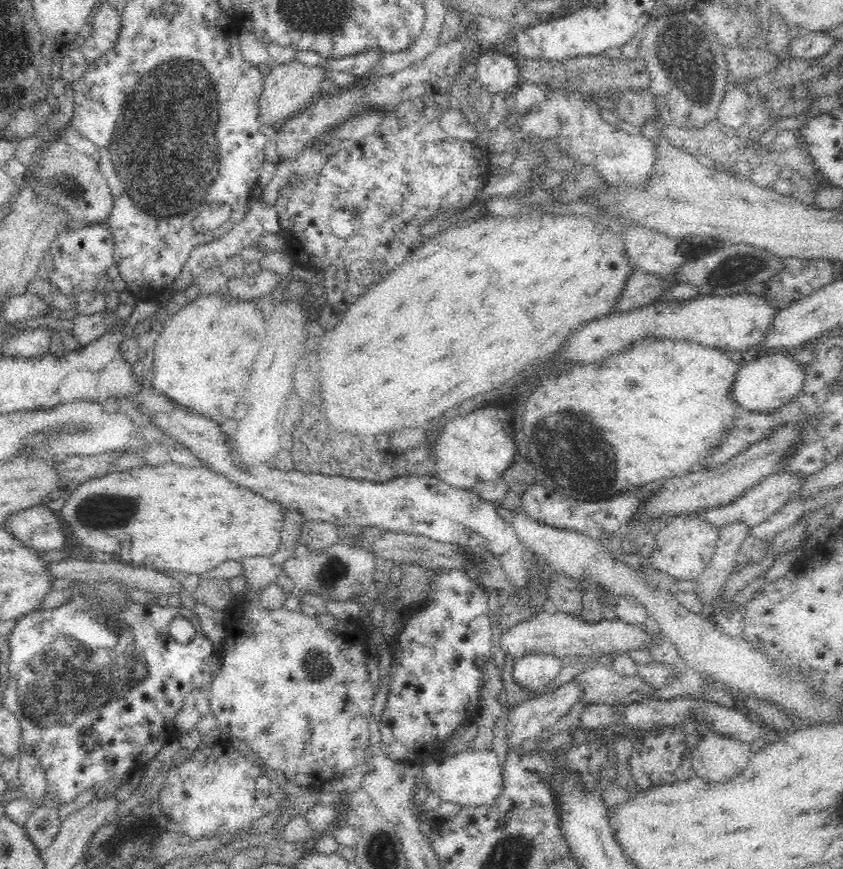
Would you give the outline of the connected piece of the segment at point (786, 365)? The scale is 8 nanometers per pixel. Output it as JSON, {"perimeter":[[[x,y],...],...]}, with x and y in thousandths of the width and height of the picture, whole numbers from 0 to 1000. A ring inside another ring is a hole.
{"perimeter":[[[912,404],[880,415],[878,426],[873,429],[867,456],[878,465],[878,470],[885,470],[885,474],[912,475],[928,470],[938,458],[947,456],[955,438],[953,427],[953,407],[942,410],[942,404]]]}

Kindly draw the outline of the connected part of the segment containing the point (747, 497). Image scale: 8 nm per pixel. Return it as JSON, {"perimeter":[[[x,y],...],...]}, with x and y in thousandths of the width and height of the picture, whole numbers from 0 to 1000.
{"perimeter":[[[925,542],[916,545],[916,548],[906,549],[899,557],[892,559],[887,566],[880,568],[873,578],[849,582],[849,585],[840,585],[840,587],[828,587],[828,589],[821,589],[820,591],[839,598],[852,608],[861,605],[861,603],[868,603],[873,598],[890,606],[896,606],[906,601],[916,590],[921,590],[926,583],[930,583],[938,574],[942,574],[947,564],[951,564],[950,559],[955,550]]]}

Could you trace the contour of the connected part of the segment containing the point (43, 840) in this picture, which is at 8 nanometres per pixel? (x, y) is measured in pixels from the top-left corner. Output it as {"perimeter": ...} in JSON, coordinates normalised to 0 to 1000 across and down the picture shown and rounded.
{"perimeter":[[[62,928],[40,931],[28,949],[34,965],[49,979],[57,976],[71,955],[77,934]]]}

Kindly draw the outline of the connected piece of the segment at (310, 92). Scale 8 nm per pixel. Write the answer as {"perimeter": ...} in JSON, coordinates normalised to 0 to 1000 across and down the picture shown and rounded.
{"perimeter":[[[349,69],[337,74],[321,74],[319,84],[313,89],[313,106],[306,115],[307,139],[313,145],[335,140],[361,127],[384,105],[394,101],[402,90],[390,78],[363,76]]]}

